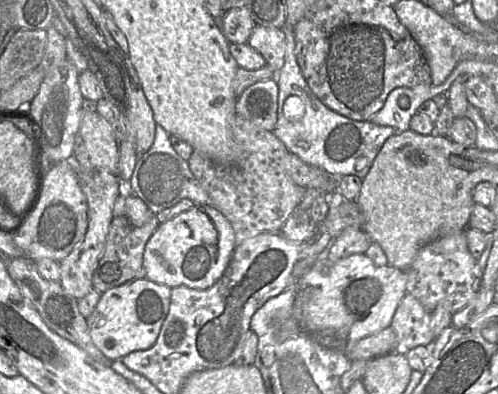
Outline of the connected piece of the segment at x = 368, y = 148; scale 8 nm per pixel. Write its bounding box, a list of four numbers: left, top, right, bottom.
[272,22,398,180]

